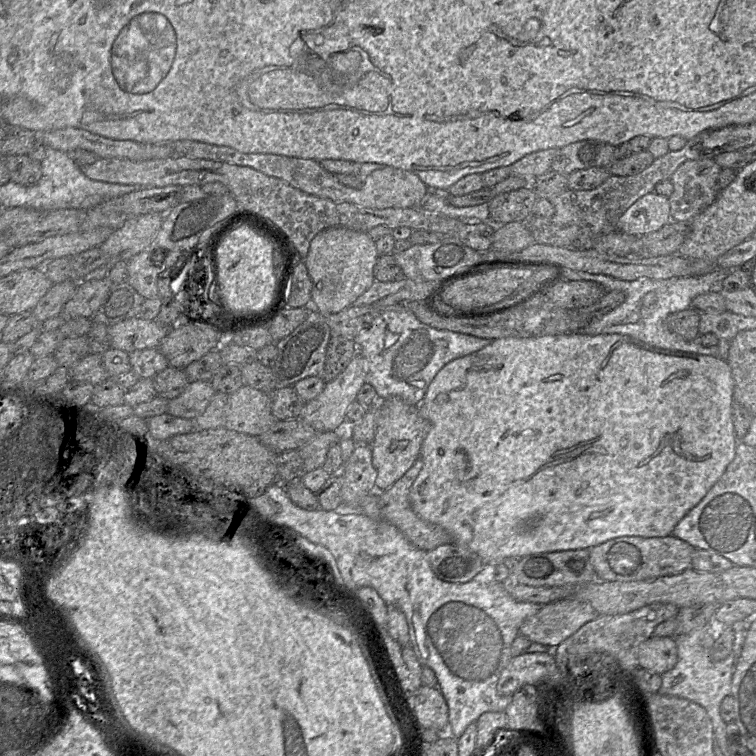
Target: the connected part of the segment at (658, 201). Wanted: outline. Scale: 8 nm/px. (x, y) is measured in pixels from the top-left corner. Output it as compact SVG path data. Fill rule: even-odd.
M650 192L639 198L620 217L617 231L643 236L655 232L671 221L668 197Z

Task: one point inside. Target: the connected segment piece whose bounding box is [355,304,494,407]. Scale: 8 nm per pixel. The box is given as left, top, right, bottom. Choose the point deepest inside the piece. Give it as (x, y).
(403, 355)

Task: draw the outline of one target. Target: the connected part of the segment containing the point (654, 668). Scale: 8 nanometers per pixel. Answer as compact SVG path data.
M652 636L638 647L638 665L650 672L662 675L678 661L674 637Z

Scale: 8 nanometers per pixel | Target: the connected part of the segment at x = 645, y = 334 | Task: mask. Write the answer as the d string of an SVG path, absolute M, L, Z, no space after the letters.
M563 268L562 276L569 281L594 281L601 284L607 292L621 290L626 295L626 299L621 305L601 317L591 319L586 323L581 330L583 333L592 336L601 334L622 334L662 350L682 351L727 360L731 341L719 339L718 346L705 347L702 345L699 336L694 340L686 340L680 335L670 331L666 326L666 319L672 313L692 307L692 301L696 296L713 289L719 289L720 283L728 271L731 270L714 270L703 276L660 280L642 277L637 280L626 281L604 274L590 274L588 272Z

